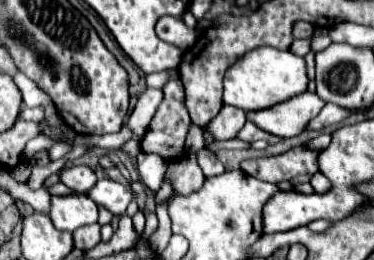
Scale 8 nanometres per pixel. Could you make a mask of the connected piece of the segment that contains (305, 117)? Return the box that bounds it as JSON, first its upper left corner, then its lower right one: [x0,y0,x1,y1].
[248,91,326,139]

